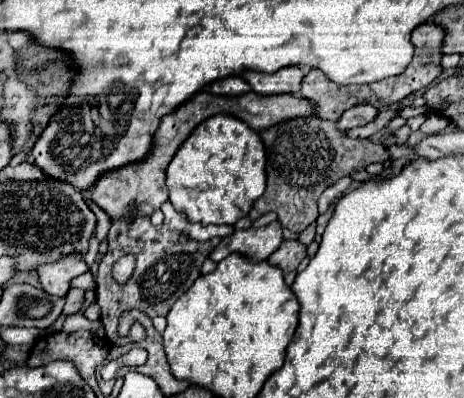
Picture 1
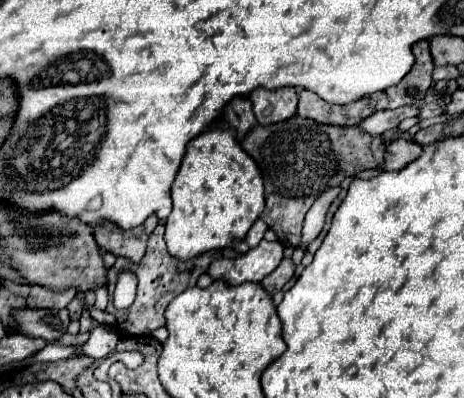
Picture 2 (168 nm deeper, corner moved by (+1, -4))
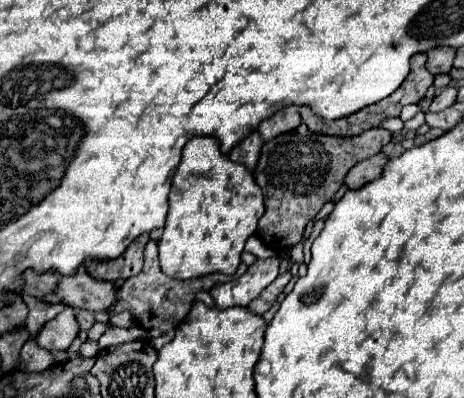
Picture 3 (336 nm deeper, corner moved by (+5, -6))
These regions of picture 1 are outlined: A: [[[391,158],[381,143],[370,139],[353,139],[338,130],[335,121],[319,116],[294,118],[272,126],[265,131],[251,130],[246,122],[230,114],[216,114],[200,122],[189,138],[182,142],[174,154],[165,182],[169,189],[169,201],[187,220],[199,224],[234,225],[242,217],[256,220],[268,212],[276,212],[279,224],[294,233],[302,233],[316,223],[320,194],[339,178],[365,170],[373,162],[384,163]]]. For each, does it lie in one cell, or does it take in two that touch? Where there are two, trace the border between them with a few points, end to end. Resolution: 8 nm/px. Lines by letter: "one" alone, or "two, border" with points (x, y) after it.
A: two, border (259, 131), (266, 155), (266, 182), (264, 191), (253, 202), (247, 215)

